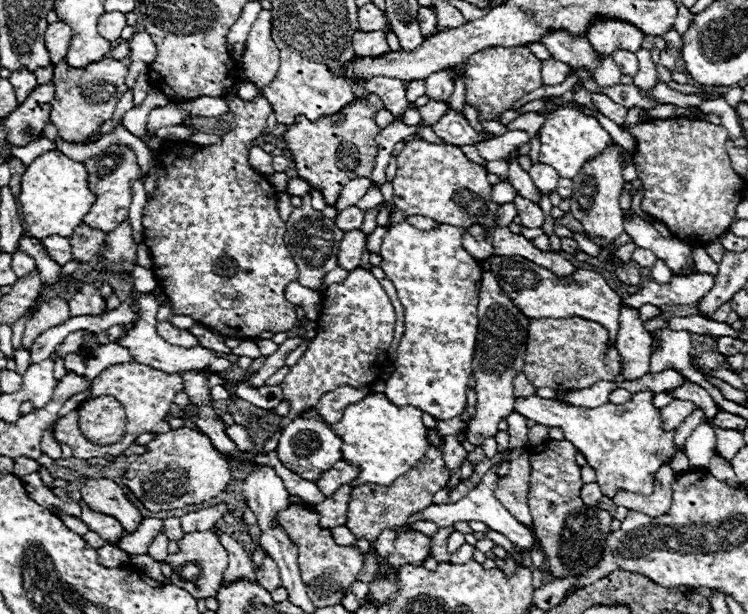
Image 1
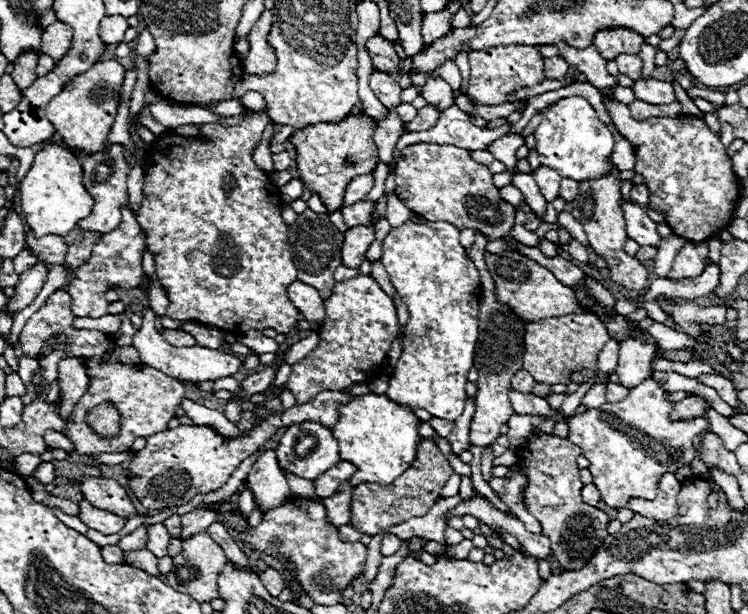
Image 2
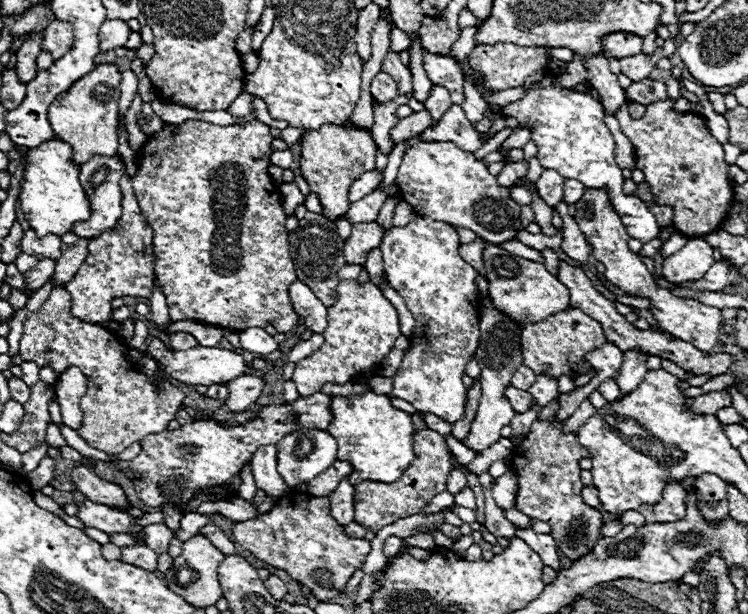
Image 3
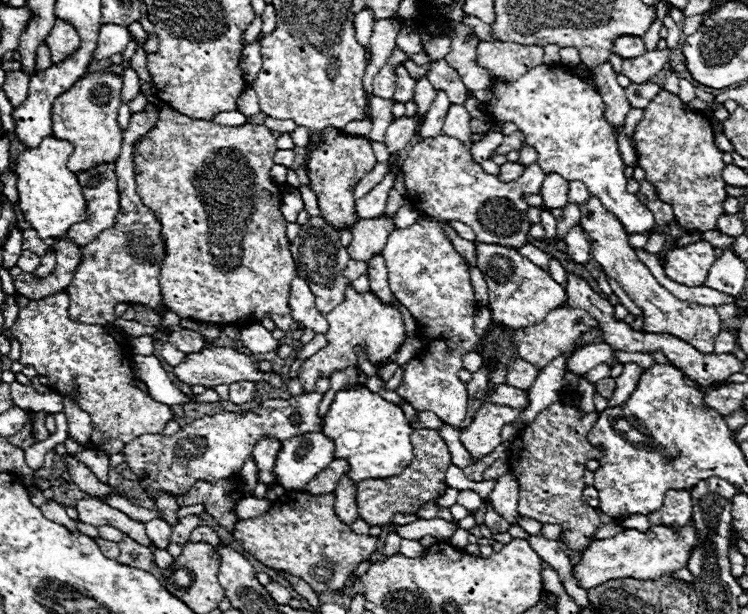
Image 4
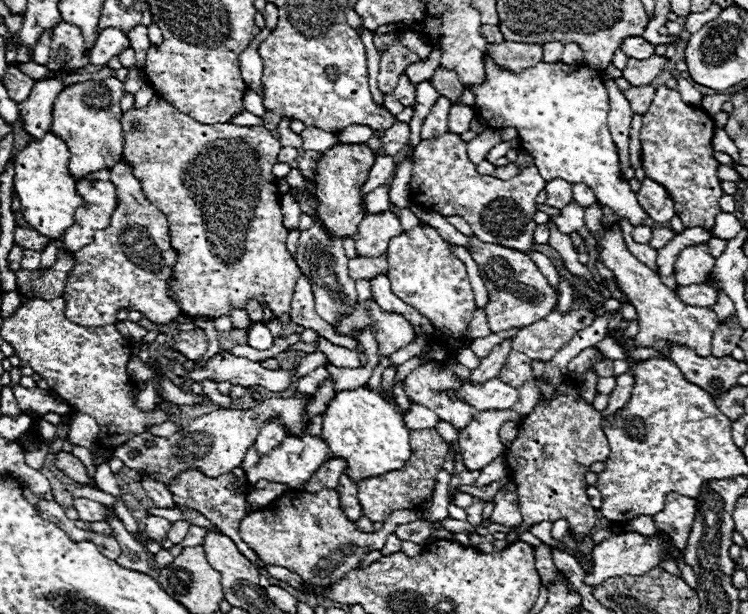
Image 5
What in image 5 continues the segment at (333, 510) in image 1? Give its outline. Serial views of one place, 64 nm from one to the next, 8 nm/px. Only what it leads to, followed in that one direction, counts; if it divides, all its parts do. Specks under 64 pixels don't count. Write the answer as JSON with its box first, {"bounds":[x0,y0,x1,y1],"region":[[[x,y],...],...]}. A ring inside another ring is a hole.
{"bounds":[336,474,362,522],"region":[[[342,474],[340,484],[338,484],[336,490],[338,490],[338,496],[340,496],[342,512],[346,514],[346,518],[350,518],[352,522],[356,522],[362,516],[362,508],[360,508],[356,484],[350,482],[350,478],[346,478],[346,474]]]}

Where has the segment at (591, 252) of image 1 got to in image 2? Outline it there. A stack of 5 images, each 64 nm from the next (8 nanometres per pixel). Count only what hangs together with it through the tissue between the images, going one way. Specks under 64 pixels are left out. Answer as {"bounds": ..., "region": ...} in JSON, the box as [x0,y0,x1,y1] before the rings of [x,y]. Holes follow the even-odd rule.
{"bounds":[556,212,590,248],"region":[[[558,212],[556,218],[558,218],[558,222],[560,222],[560,224],[562,224],[562,226],[564,226],[564,228],[566,228],[566,230],[568,230],[580,244],[584,244],[586,248],[590,246],[588,240],[586,240],[586,234],[584,234],[584,230],[582,230],[582,226],[572,218],[570,212]]]}

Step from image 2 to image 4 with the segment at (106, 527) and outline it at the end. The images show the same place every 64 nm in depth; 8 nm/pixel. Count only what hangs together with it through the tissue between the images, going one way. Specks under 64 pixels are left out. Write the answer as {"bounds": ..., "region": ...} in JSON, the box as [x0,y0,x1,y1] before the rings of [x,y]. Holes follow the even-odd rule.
{"bounds":[76,498,152,546],"region":[[[86,498],[86,500],[78,500],[76,502],[76,510],[78,510],[78,522],[84,524],[92,524],[92,526],[112,526],[118,528],[120,532],[128,534],[130,538],[134,538],[134,542],[142,542],[144,546],[152,546],[150,538],[144,532],[144,524],[132,520],[130,516],[122,514],[120,510],[94,500],[94,498]]]}

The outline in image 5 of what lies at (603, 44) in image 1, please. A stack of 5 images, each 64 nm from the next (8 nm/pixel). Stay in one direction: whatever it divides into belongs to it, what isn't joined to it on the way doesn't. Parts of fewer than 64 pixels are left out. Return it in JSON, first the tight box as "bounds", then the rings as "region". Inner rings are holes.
{"bounds":[620,38,654,58],"region":[[[626,38],[622,40],[620,50],[628,58],[650,58],[654,54],[654,46],[648,44],[644,38]]]}

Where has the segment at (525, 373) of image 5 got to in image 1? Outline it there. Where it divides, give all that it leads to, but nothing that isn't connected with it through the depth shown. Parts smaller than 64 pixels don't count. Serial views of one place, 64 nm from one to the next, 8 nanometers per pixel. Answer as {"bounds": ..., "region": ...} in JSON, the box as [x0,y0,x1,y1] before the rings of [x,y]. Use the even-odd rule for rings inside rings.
{"bounds":[514,372,536,398],"region":[[[520,372],[518,376],[516,376],[516,380],[514,380],[514,396],[516,398],[528,398],[528,396],[534,396],[534,392],[536,392],[536,388],[528,382],[528,378]]]}

